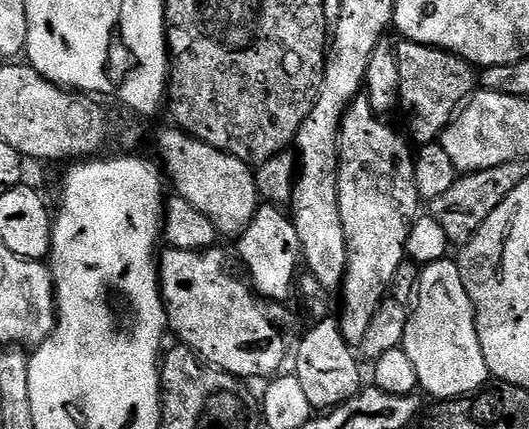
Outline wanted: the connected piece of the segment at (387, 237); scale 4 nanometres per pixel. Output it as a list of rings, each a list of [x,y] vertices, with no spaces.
[[[359,95],[350,102],[350,106],[348,106],[346,113],[342,116],[342,130],[338,136],[338,190],[340,191],[340,203],[338,206],[340,207],[340,220],[344,223],[344,239],[348,239],[348,263],[346,264],[346,277],[342,281],[340,290],[340,296],[342,296],[342,317],[339,316],[337,322],[344,339],[351,347],[361,346],[364,335],[368,332],[368,327],[372,323],[372,315],[376,315],[376,311],[382,305],[384,298],[389,294],[390,284],[396,275],[396,267],[400,267],[400,263],[407,260],[406,240],[410,234],[411,225],[414,224],[420,213],[420,210],[418,210],[420,198],[416,191],[416,175],[414,174],[415,150],[405,136],[402,138],[392,126],[385,125],[382,121],[385,120],[379,113],[372,111],[370,101],[364,95]]]

